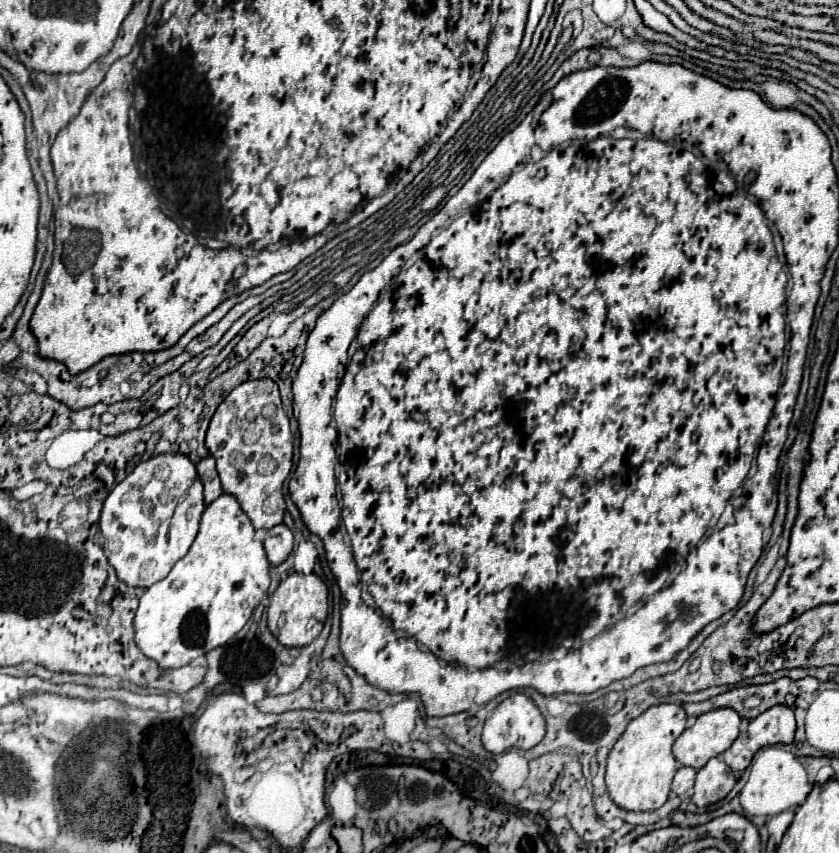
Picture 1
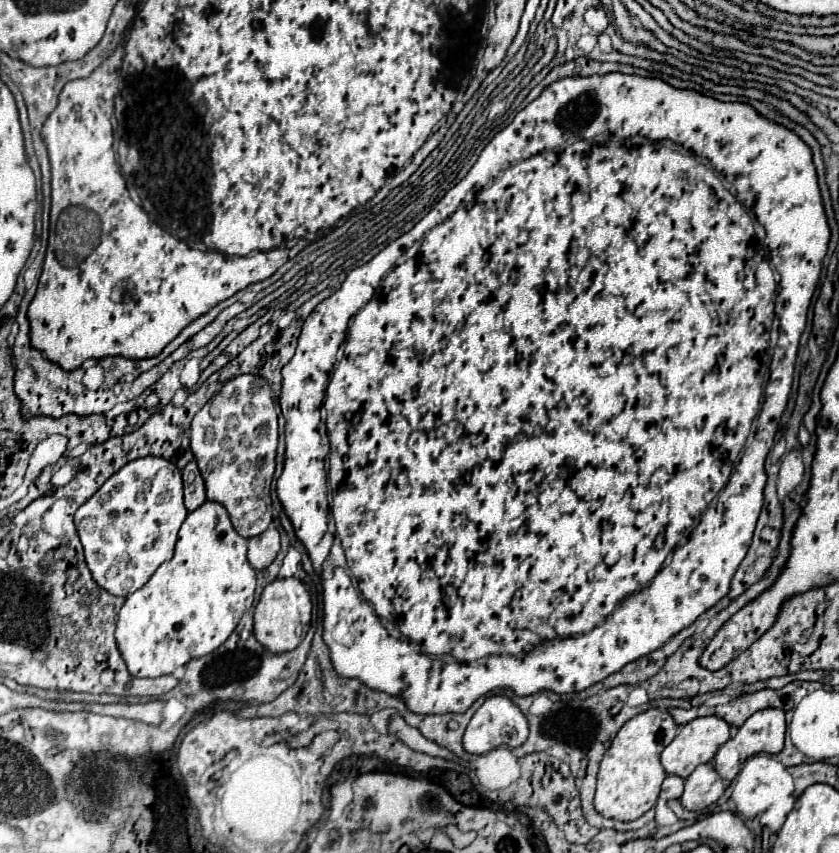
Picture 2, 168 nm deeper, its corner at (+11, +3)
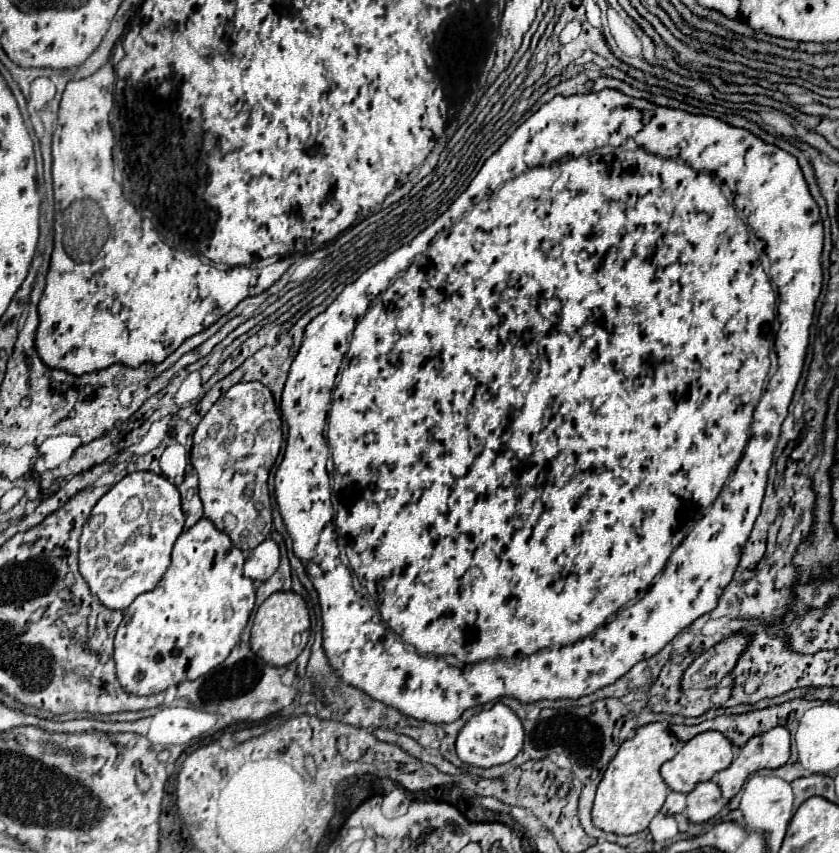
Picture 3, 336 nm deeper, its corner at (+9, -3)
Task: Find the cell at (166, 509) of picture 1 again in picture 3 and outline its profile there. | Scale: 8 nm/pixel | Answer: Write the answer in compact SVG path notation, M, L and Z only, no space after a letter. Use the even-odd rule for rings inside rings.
M152 471L130 473L96 503L88 521L84 523L80 537L80 575L104 607L126 611L138 595L148 593L158 585L170 565L170 553L182 529L184 513L180 507L178 489L164 475L156 475Z

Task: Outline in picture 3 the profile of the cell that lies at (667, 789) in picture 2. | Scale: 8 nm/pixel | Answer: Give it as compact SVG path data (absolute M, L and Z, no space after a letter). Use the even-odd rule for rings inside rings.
M670 793L664 807L662 807L662 813L664 815L676 815L676 813L682 813L686 807L686 795L684 793Z

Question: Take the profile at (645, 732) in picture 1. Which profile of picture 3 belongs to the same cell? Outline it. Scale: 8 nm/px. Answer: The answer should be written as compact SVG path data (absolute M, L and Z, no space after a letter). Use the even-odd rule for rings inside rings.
M666 723L638 727L636 735L624 741L610 761L592 807L592 821L598 829L616 835L634 835L648 829L654 815L662 809L670 789L660 777L660 767L678 753L678 739Z

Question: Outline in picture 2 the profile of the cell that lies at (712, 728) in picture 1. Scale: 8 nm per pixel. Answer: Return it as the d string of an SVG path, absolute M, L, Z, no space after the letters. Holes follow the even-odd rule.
M716 715L696 717L690 723L682 725L680 733L674 737L674 741L664 747L664 751L662 751L662 765L664 765L666 773L670 773L670 775L688 777L696 769L696 765L710 763L714 759L718 747L722 743L726 743L728 739L730 739L730 725L724 719L718 719Z

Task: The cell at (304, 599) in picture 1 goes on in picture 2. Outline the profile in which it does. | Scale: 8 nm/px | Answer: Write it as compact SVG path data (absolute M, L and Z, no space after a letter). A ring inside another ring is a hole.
M296 577L274 579L268 583L260 595L254 611L254 635L272 653L286 653L300 645L304 639L304 629L308 629L312 617L312 601L304 583Z

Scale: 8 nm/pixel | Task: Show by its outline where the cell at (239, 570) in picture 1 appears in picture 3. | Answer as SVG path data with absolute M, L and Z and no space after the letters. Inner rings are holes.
M200 519L194 527L184 531L174 549L172 563L154 591L142 593L126 609L124 619L114 639L116 675L122 689L130 695L154 695L170 685L194 681L214 667L218 667L230 651L240 643L242 629L254 609L254 581L242 575L244 553L236 549L230 537L218 531L212 521Z

